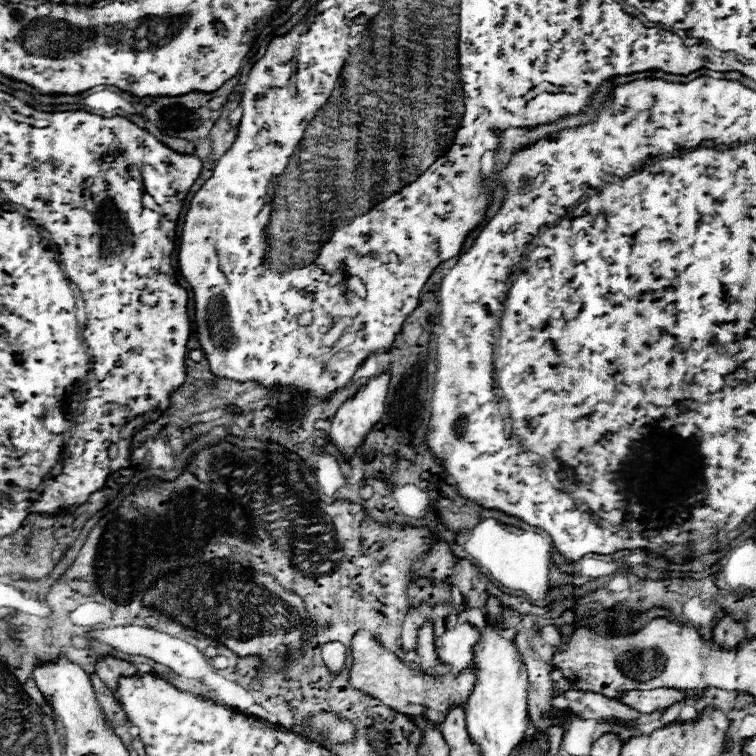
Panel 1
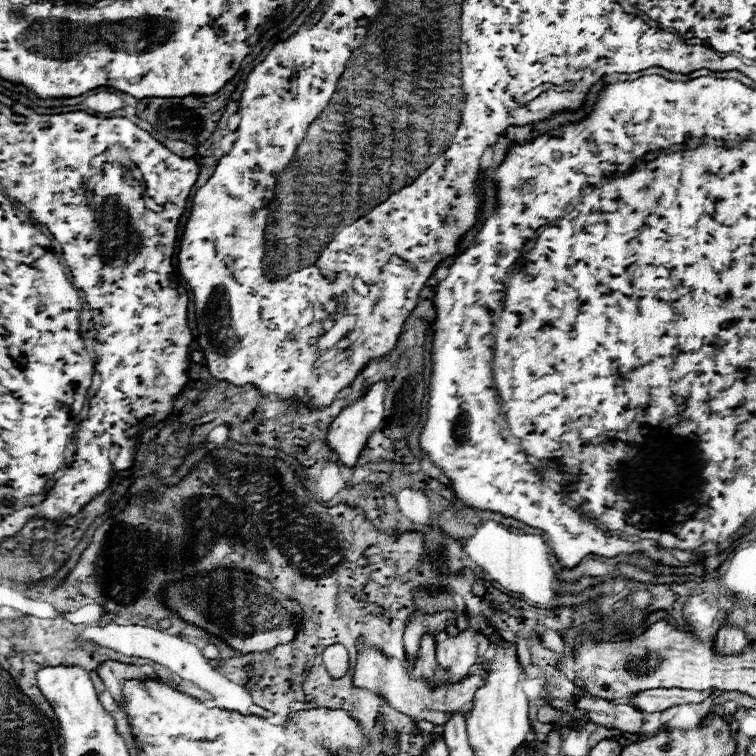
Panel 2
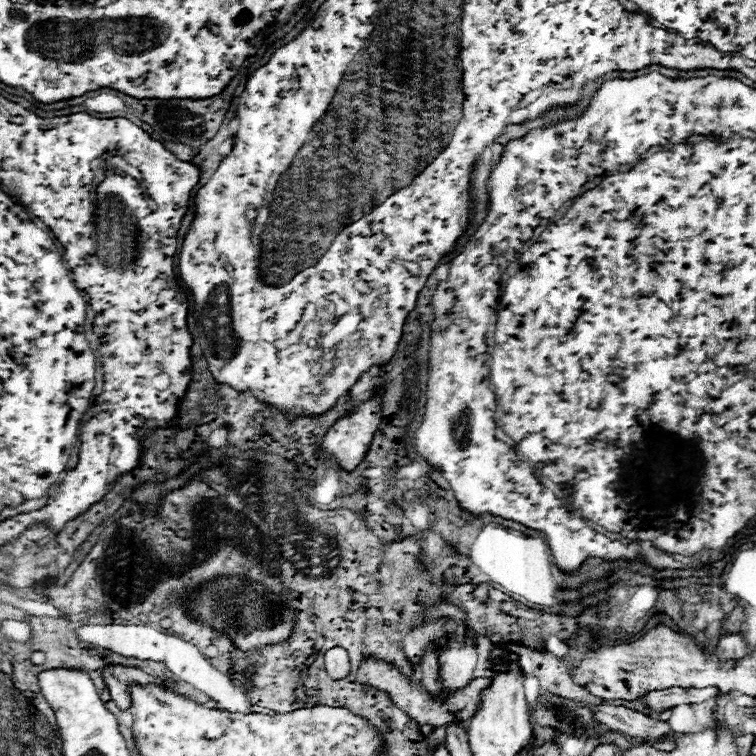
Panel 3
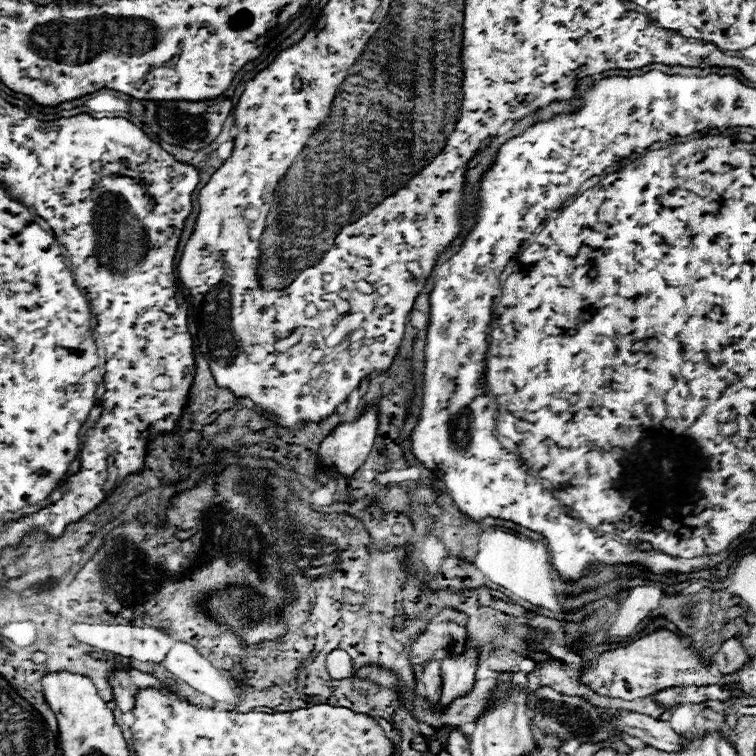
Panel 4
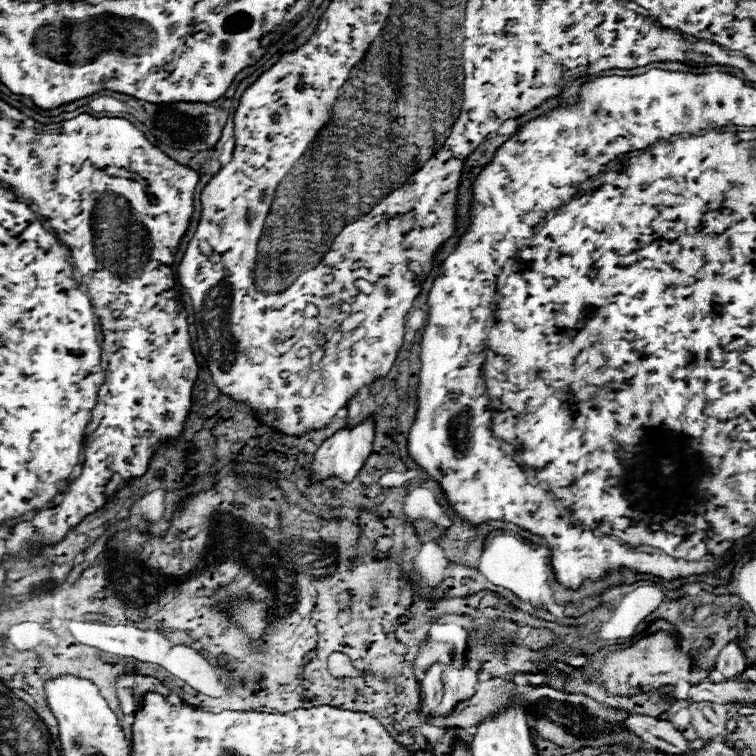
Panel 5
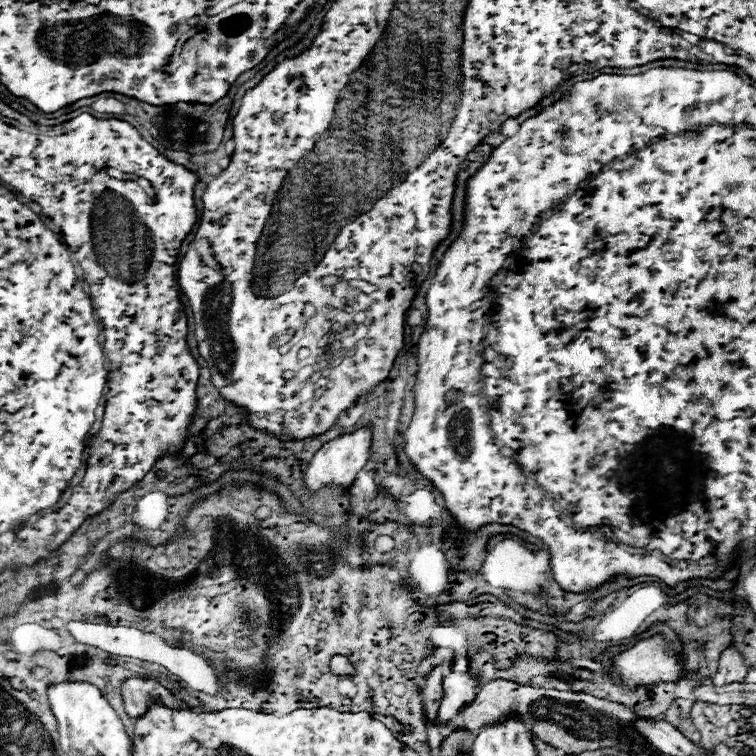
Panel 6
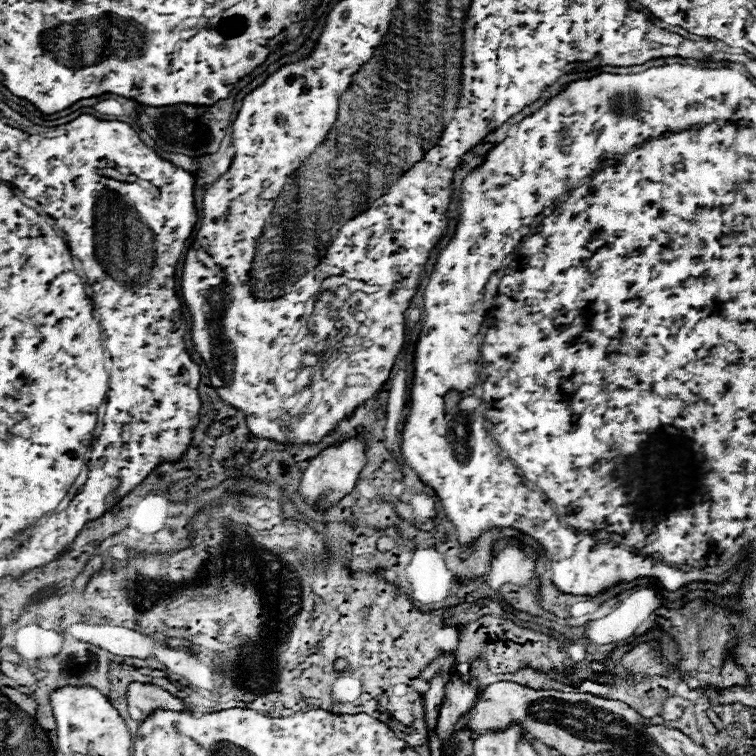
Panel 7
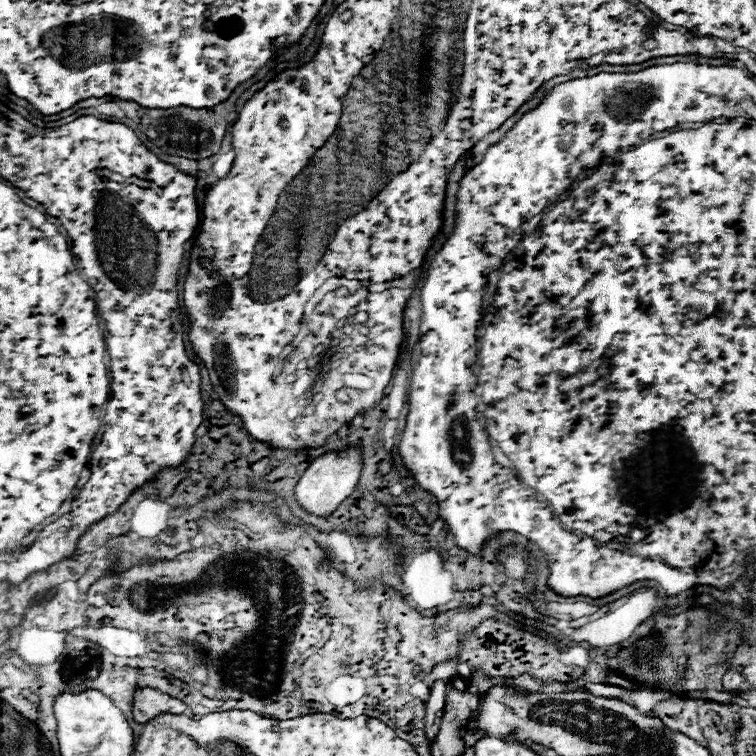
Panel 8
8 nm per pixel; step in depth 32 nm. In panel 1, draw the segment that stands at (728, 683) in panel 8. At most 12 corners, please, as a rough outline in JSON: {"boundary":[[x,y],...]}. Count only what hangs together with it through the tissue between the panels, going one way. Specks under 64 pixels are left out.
{"boundary":[[722,618],[714,630],[714,644],[726,650],[746,640],[744,626]]}

